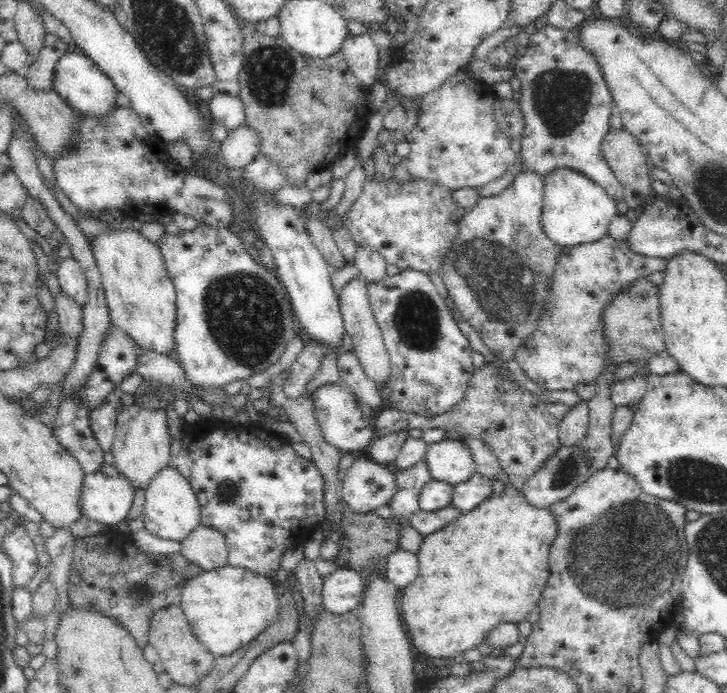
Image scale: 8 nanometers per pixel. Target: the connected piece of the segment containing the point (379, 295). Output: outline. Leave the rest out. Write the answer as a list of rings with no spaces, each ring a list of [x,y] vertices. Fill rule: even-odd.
[[[404,269],[393,276],[386,275],[379,281],[369,282],[367,293],[391,362],[388,406],[428,419],[452,410],[466,397],[468,380],[475,370],[472,365],[475,351],[454,319],[453,306],[436,291],[430,275],[420,270]]]

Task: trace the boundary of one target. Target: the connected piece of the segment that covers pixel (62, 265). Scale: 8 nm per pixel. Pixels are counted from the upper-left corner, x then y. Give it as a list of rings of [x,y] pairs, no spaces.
[[[74,257],[60,259],[57,264],[57,279],[62,293],[74,298],[84,306],[88,302],[88,285],[85,272]]]

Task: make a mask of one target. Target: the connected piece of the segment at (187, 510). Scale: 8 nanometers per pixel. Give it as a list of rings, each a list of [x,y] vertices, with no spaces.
[[[166,466],[150,480],[148,488],[145,489],[142,516],[144,528],[160,538],[182,542],[201,523],[199,508],[197,494],[190,482],[176,468]]]

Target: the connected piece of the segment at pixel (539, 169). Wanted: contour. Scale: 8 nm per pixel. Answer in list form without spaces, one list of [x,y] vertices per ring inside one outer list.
[[[550,25],[537,29],[529,36],[524,56],[516,59],[514,63],[515,76],[521,82],[521,95],[518,101],[525,122],[518,152],[522,157],[522,171],[532,169],[544,177],[556,168],[571,168],[591,178],[614,201],[622,200],[624,187],[612,172],[601,151],[601,142],[610,130],[609,118],[614,110],[612,95],[596,56],[582,45],[580,33]]]

